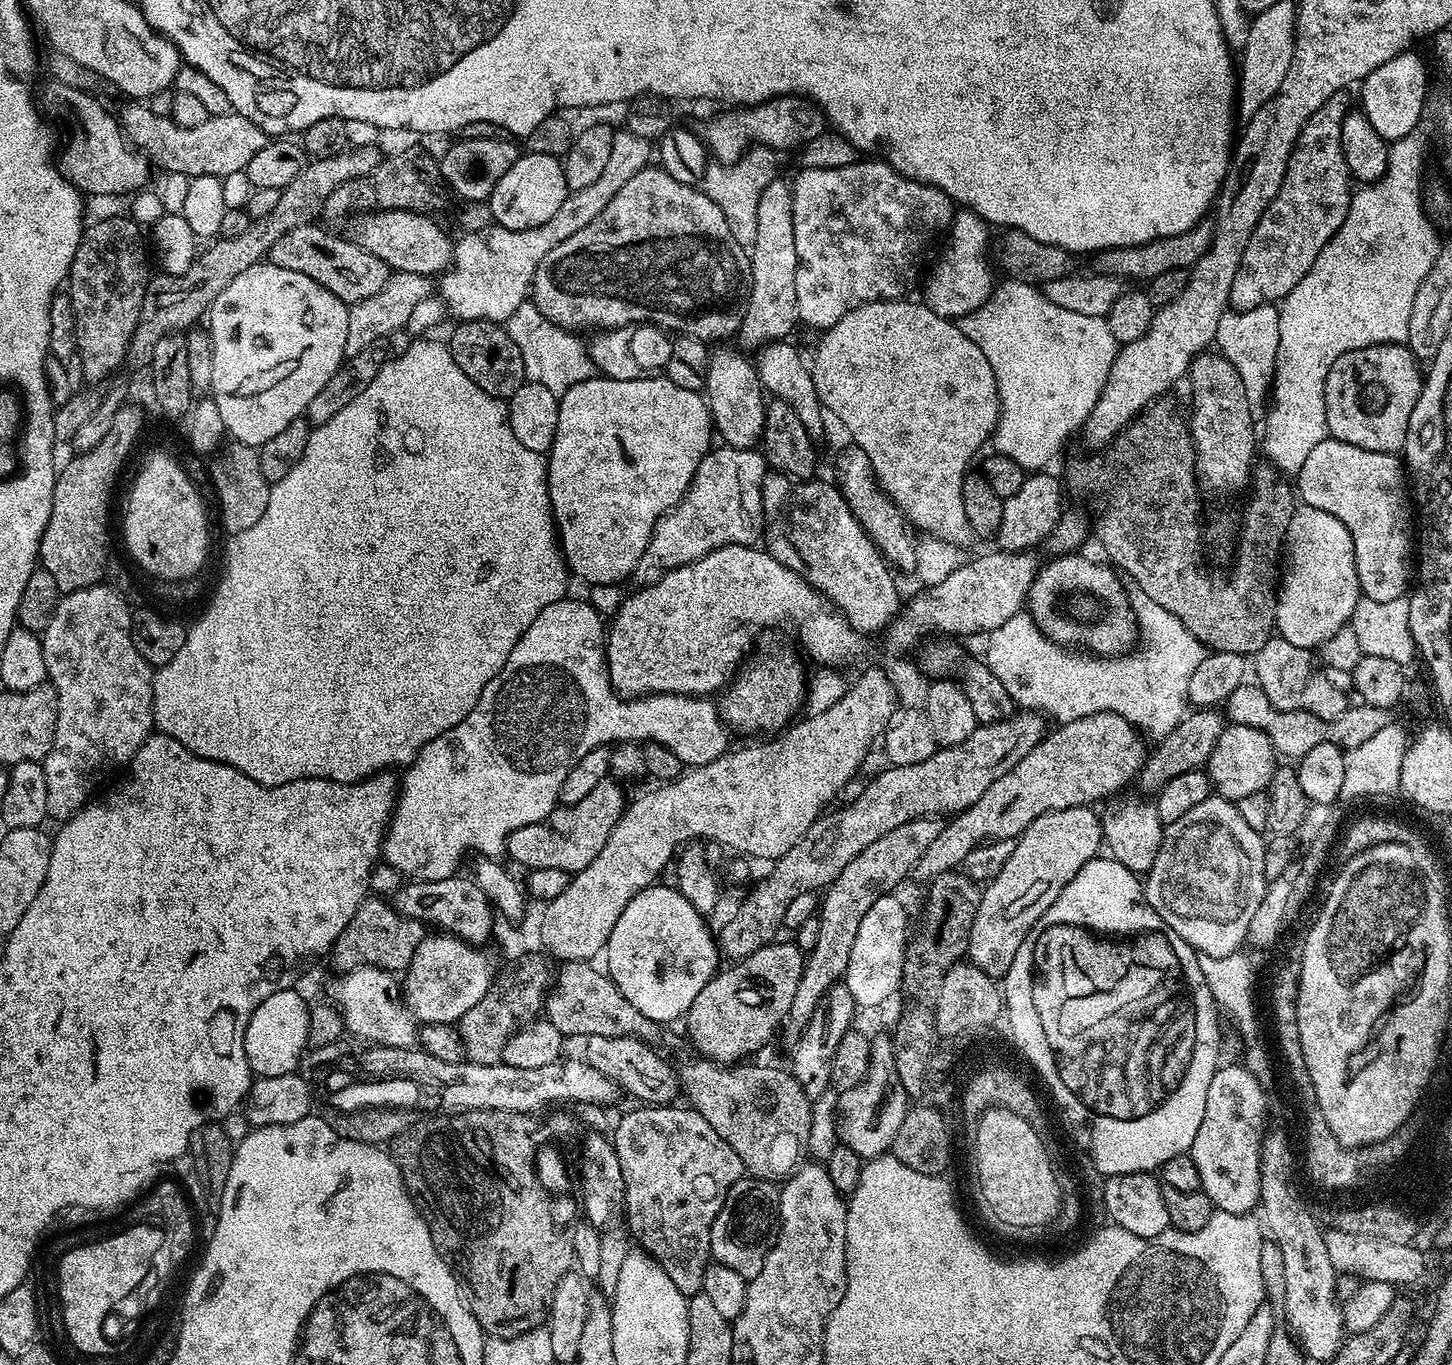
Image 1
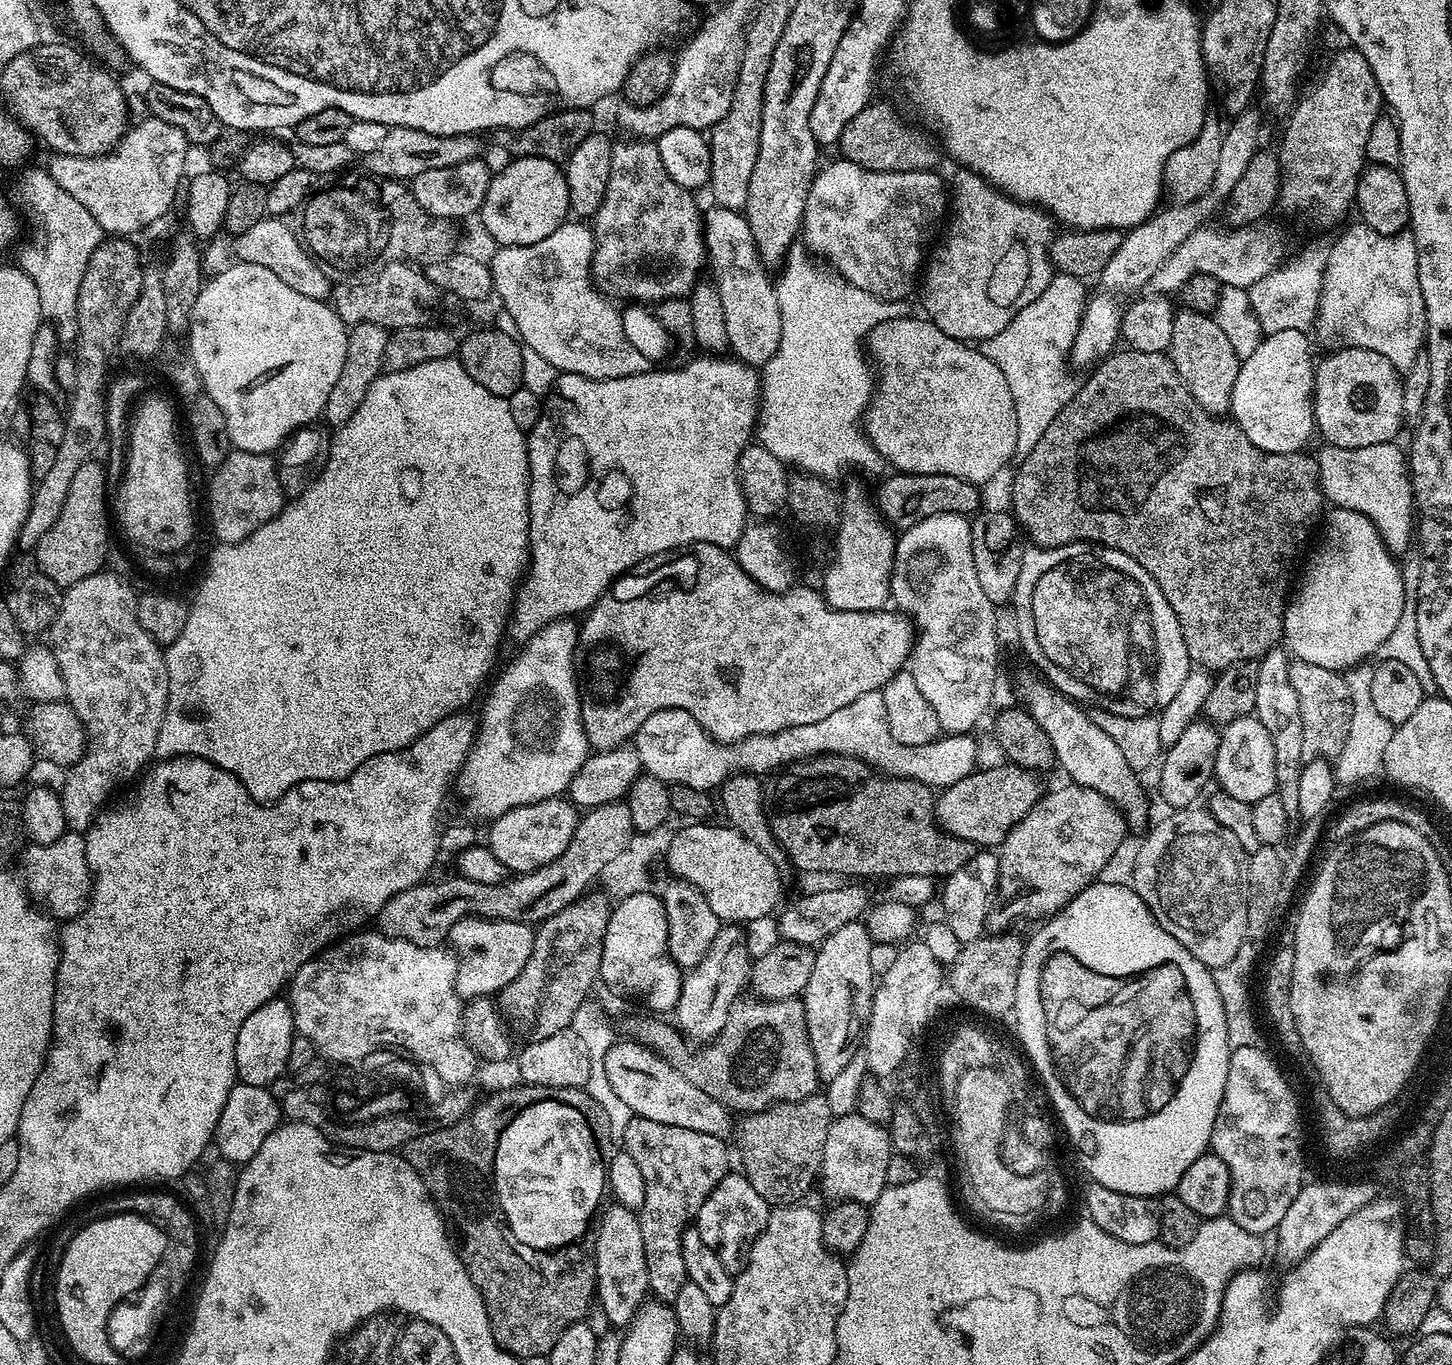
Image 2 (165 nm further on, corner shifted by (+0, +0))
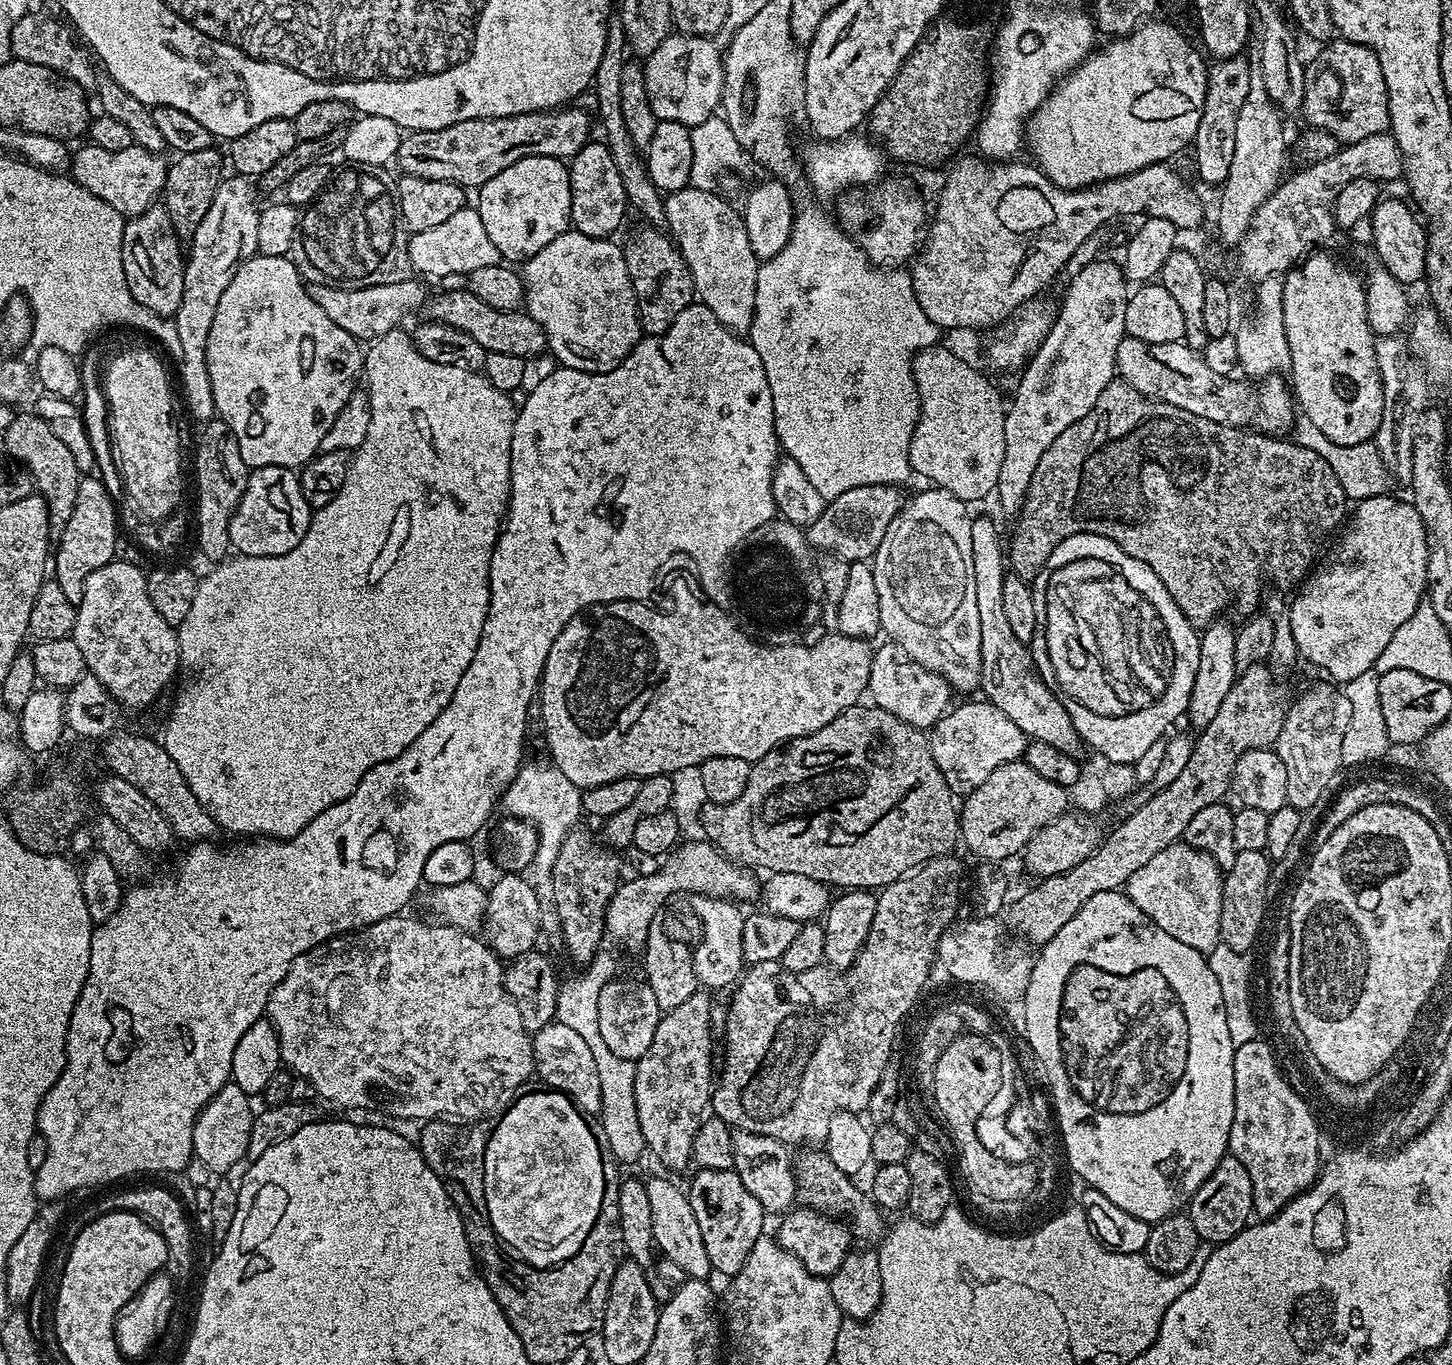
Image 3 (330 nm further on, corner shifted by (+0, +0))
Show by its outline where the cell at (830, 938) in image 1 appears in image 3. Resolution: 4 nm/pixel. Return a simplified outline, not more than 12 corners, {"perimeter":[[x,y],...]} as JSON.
{"perimeter":[[1023,759],[959,805],[981,861],[1019,857],[1069,811],[1069,789]]}

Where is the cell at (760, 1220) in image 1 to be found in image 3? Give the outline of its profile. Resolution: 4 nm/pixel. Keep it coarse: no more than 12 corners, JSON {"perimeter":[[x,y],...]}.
{"perimeter":[[735,1170],[686,1191],[713,1273],[740,1273],[766,1213]]}

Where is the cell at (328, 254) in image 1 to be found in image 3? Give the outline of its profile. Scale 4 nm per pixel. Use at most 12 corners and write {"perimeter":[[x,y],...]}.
{"perimeter":[[467,287],[437,291],[429,321],[485,352],[530,357],[548,343],[527,312],[503,312]]}

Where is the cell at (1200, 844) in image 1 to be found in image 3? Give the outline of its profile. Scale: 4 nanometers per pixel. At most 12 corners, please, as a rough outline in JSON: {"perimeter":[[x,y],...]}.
{"perimeter":[[1177,842],[1134,870],[1141,916],[1197,954],[1222,943],[1224,872]]}

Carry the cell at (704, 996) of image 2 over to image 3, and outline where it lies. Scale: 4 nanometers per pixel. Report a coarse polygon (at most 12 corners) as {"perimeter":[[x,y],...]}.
{"perimeter":[[712,1000],[663,1013],[635,1061],[644,1147],[689,1167],[710,1108]]}

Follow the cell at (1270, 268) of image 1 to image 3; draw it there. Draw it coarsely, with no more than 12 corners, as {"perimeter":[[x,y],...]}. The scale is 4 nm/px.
{"perimeter":[[1331,41],[1304,70],[1300,112],[1341,145],[1388,132],[1382,66]]}

